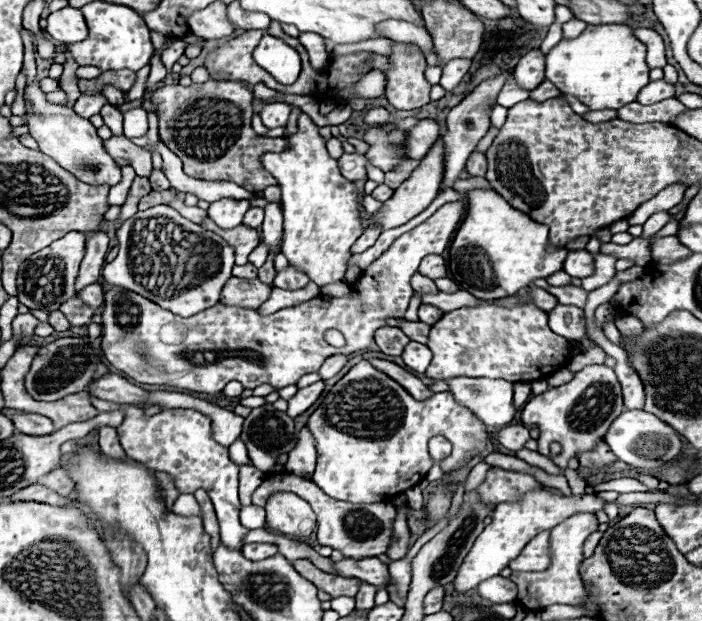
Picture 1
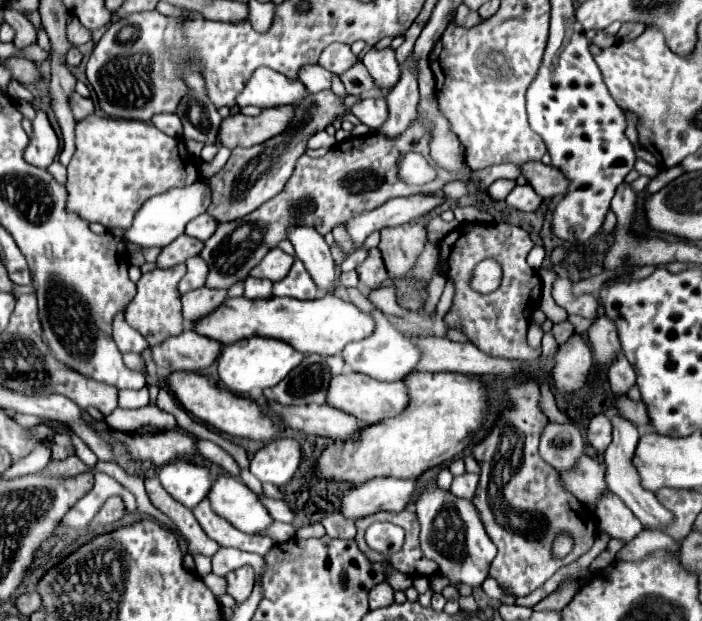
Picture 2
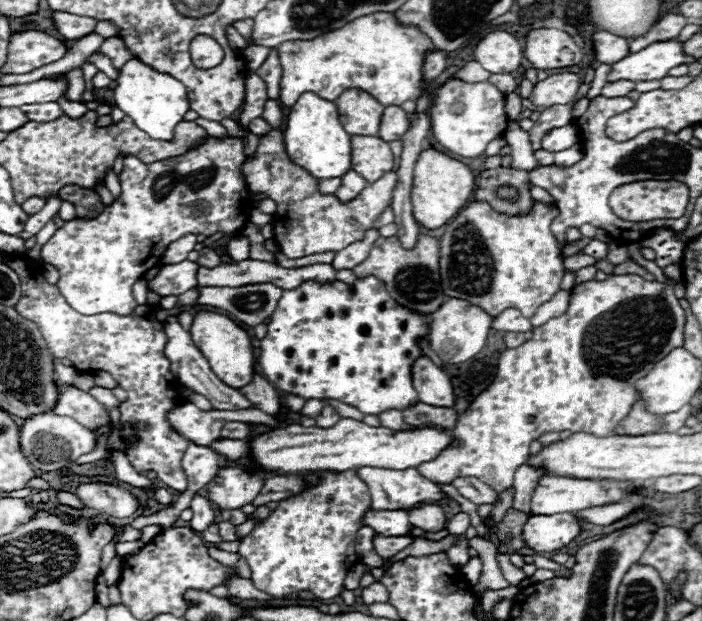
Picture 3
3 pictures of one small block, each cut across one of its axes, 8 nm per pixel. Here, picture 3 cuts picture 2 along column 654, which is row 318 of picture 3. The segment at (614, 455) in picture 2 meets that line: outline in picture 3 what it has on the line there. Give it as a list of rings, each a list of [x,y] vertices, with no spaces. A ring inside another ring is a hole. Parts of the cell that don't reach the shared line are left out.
[[[508,308],[508,310],[502,312],[498,318],[494,318],[492,328],[502,330],[502,332],[528,332],[528,330],[532,330],[534,326],[532,326],[530,320],[524,318],[518,310]]]

